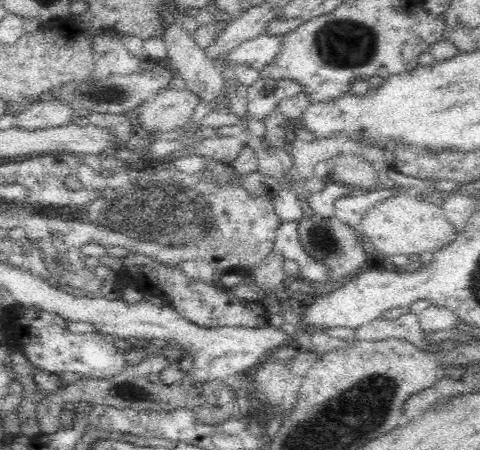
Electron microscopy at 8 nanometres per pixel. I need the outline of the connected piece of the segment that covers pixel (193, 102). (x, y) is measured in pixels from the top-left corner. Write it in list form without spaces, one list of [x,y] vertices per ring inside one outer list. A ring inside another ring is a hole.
[[[164,89],[151,101],[143,102],[133,114],[136,128],[143,132],[167,132],[186,126],[202,99],[183,89]]]

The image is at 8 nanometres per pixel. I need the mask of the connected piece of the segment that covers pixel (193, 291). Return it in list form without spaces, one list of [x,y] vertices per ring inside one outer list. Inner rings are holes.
[[[130,253],[122,258],[123,269],[130,274],[132,286],[142,294],[160,296],[186,320],[198,326],[216,328],[216,326],[234,326],[238,328],[262,328],[269,325],[270,313],[260,300],[243,300],[230,293],[222,284],[204,284],[187,275],[179,265],[165,265],[154,259]]]

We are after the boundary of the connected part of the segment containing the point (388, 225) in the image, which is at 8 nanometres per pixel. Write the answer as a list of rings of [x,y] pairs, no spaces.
[[[394,194],[394,196],[377,202],[368,208],[358,225],[358,231],[374,245],[376,255],[394,257],[395,254],[422,254],[429,256],[446,248],[458,236],[454,225],[445,217],[444,211],[428,198],[415,194]]]

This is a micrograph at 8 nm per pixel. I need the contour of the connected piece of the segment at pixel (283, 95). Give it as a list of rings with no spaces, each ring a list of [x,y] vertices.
[[[260,77],[247,87],[248,113],[246,120],[266,120],[280,101],[291,98],[299,92],[302,92],[302,87],[296,81]]]

